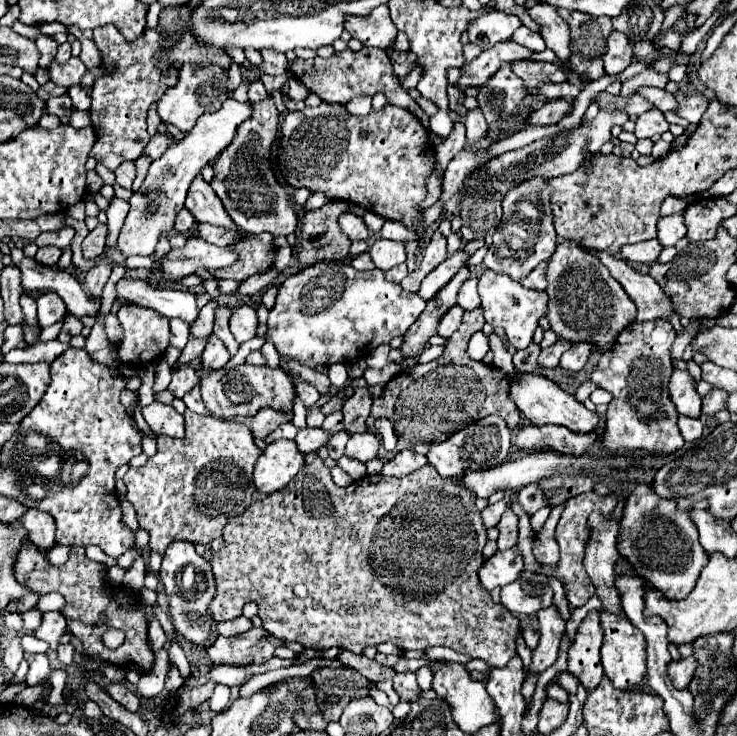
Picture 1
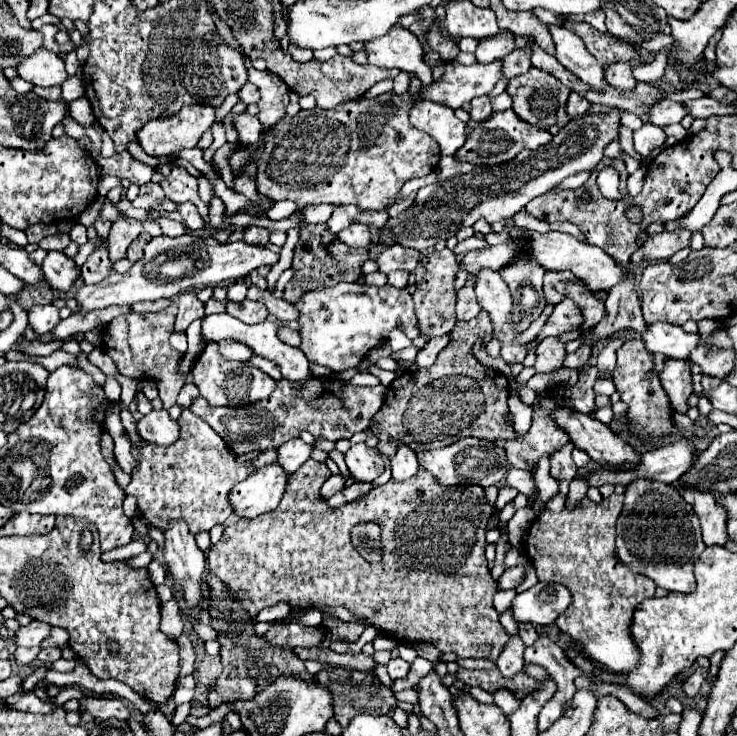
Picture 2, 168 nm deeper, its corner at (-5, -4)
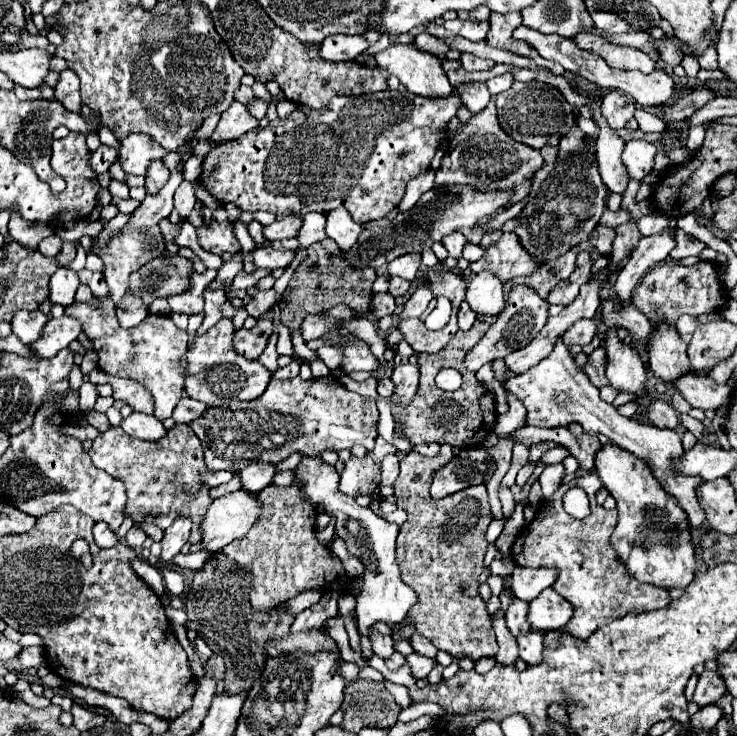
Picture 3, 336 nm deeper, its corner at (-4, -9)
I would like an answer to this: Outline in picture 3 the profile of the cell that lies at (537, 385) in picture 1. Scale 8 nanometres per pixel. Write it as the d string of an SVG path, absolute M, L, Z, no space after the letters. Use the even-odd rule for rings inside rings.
M607 443L595 453L595 473L617 501L619 523L611 535L611 545L629 575L641 583L653 583L665 589L687 587L695 575L697 557L689 519L681 505L657 483L643 459L637 459L615 443Z

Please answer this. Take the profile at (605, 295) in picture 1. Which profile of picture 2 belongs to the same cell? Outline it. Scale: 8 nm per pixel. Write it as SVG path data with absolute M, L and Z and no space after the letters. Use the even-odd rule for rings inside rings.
M562 282L562 286L558 286L558 292L562 292L566 298L574 300L580 306L580 310L584 314L584 324L580 326L580 332L590 332L600 322L600 318L606 314L604 302L598 300L594 296L594 292L586 290L586 286L582 286L582 282L578 282L578 284Z

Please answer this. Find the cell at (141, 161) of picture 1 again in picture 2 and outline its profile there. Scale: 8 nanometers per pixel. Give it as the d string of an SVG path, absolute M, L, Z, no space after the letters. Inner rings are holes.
M148 182L148 184L144 184L140 188L138 196L132 200L132 206L134 208L144 208L144 210L156 208L158 212L174 212L178 208L176 204L172 204L172 202L168 202L164 198L162 188L158 184L154 184L154 182Z

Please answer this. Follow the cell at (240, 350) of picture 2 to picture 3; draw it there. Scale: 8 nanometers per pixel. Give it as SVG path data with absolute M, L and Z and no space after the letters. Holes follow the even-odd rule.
M259 319L253 329L239 329L233 337L233 349L245 359L259 359L269 335L273 333L273 323L269 319Z

